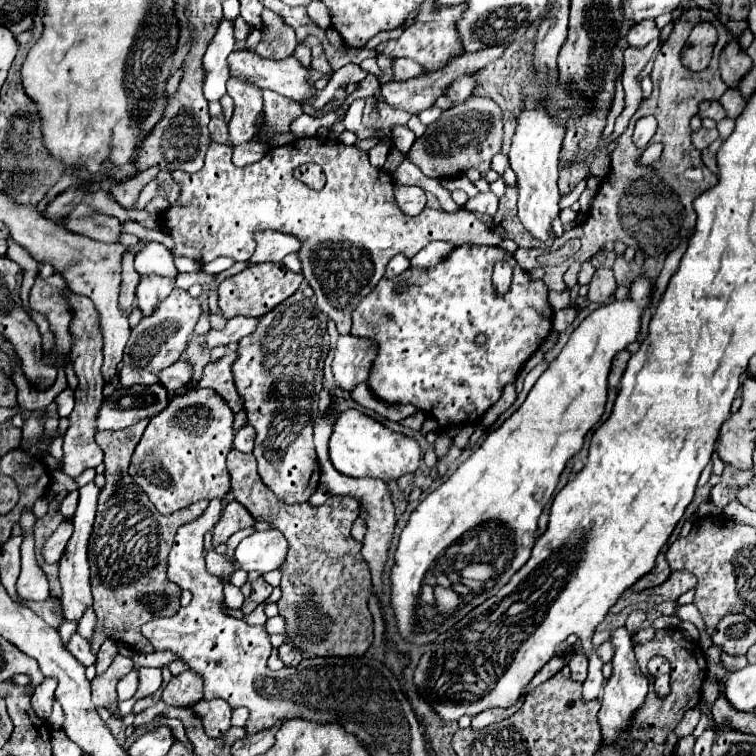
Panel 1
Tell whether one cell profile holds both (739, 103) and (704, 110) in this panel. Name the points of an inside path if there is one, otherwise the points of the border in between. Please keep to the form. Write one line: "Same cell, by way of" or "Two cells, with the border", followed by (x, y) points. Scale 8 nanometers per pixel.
Two cells, with the border (717, 100), (718, 103), (720, 103), (720, 105), (722, 105), (722, 107), (724, 107), (724, 109), (726, 110), (727, 116)

